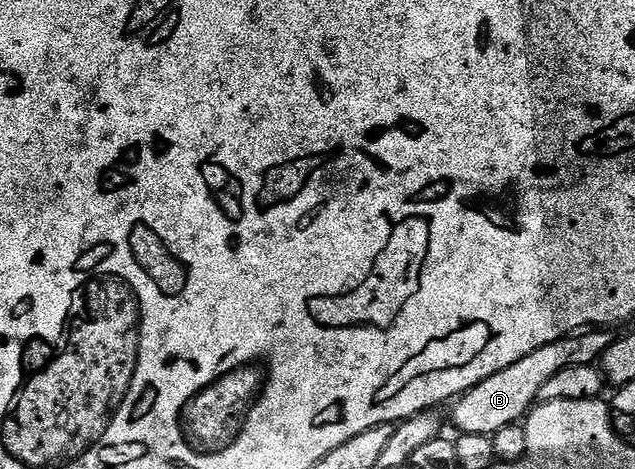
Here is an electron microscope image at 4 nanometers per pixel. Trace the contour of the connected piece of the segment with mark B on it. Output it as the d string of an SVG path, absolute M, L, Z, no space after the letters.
M583 329L564 339L549 341L549 345L541 345L529 357L521 357L521 361L509 365L509 369L501 369L501 373L493 373L493 377L485 377L472 391L459 396L454 404L455 412L449 419L455 422L456 432L468 435L481 433L495 435L497 429L505 429L505 425L520 422L536 406L542 386L561 369L569 369L573 365L595 365L602 360L603 355L611 348L612 332L607 329Z

